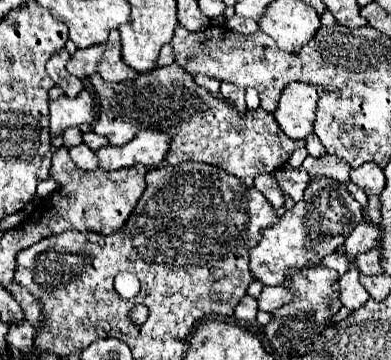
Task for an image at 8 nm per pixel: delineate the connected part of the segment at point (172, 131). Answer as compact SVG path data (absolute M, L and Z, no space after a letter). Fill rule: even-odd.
M178 65L160 67L140 75L138 79L122 83L106 83L100 75L92 75L90 85L94 87L100 105L94 131L104 135L112 145L128 143L140 129L164 131L172 137L172 147L166 155L168 165L202 161L224 169L250 187L256 175L270 173L280 165L286 165L290 155L306 145L304 139L294 141L286 137L278 129L274 115L264 109L248 111L246 117L238 117L226 101L208 93L204 87L198 87L188 73L178 69Z

